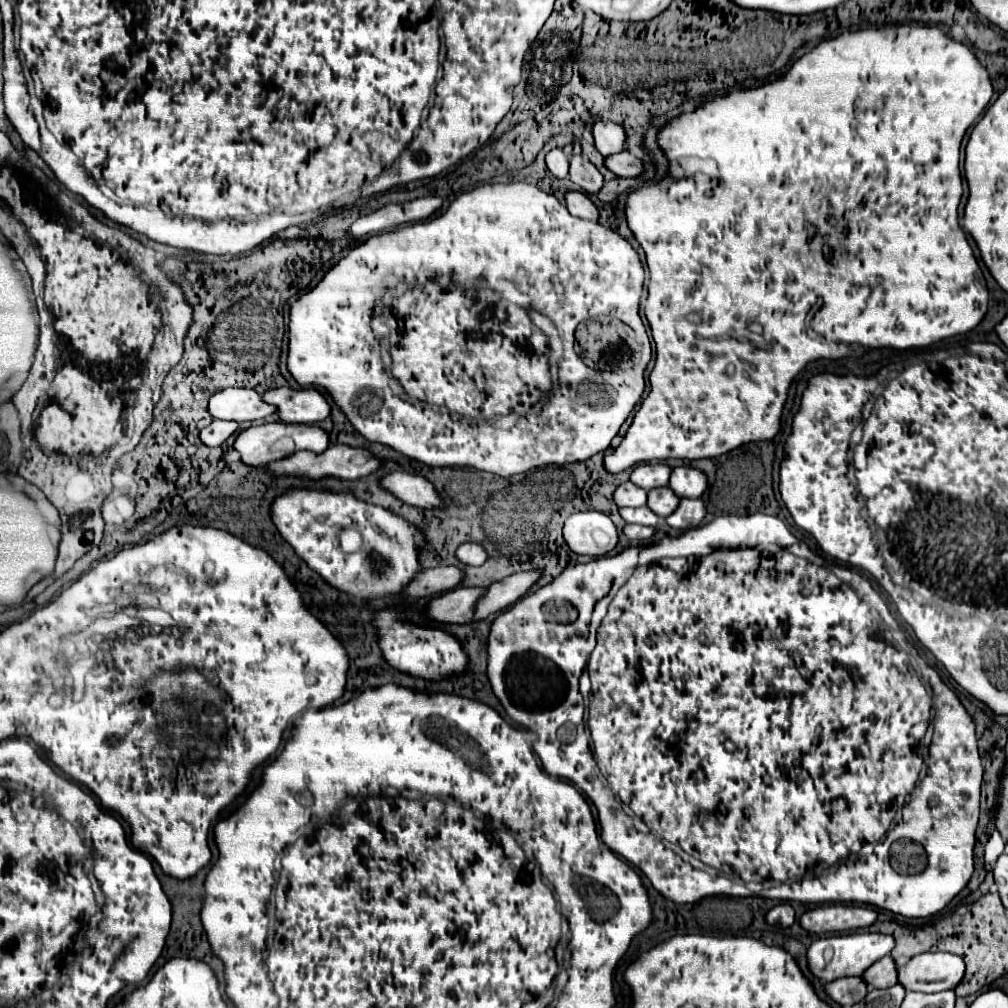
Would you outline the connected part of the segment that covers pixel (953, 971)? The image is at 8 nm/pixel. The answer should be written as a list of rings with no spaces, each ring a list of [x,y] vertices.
[[[921,953],[913,957],[905,967],[899,967],[899,983],[907,987],[907,991],[923,991],[923,993],[939,993],[947,989],[955,989],[965,975],[965,963],[959,955],[953,953]]]

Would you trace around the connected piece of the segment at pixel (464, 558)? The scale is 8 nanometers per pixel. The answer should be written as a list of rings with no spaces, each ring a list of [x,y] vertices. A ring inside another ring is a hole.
[[[463,543],[457,549],[457,557],[465,565],[483,565],[489,555],[487,555],[485,547],[479,545],[479,543]]]

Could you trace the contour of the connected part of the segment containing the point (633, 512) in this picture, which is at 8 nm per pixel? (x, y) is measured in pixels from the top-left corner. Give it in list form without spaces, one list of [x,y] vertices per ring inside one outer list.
[[[621,507],[619,509],[621,517],[627,521],[627,523],[637,523],[637,525],[651,525],[655,527],[659,523],[659,517],[649,509],[649,507]]]

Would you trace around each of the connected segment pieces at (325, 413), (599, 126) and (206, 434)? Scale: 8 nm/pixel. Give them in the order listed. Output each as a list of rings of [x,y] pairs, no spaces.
[[[275,387],[269,389],[263,399],[279,409],[279,417],[285,423],[313,425],[331,415],[331,405],[315,387]]]
[[[595,121],[593,125],[593,137],[597,151],[607,157],[623,151],[627,147],[627,133],[619,123],[611,121]]]
[[[213,419],[201,433],[201,441],[207,443],[209,447],[219,447],[223,445],[235,431],[237,431],[239,423],[233,423],[233,421],[221,421],[221,419]]]

